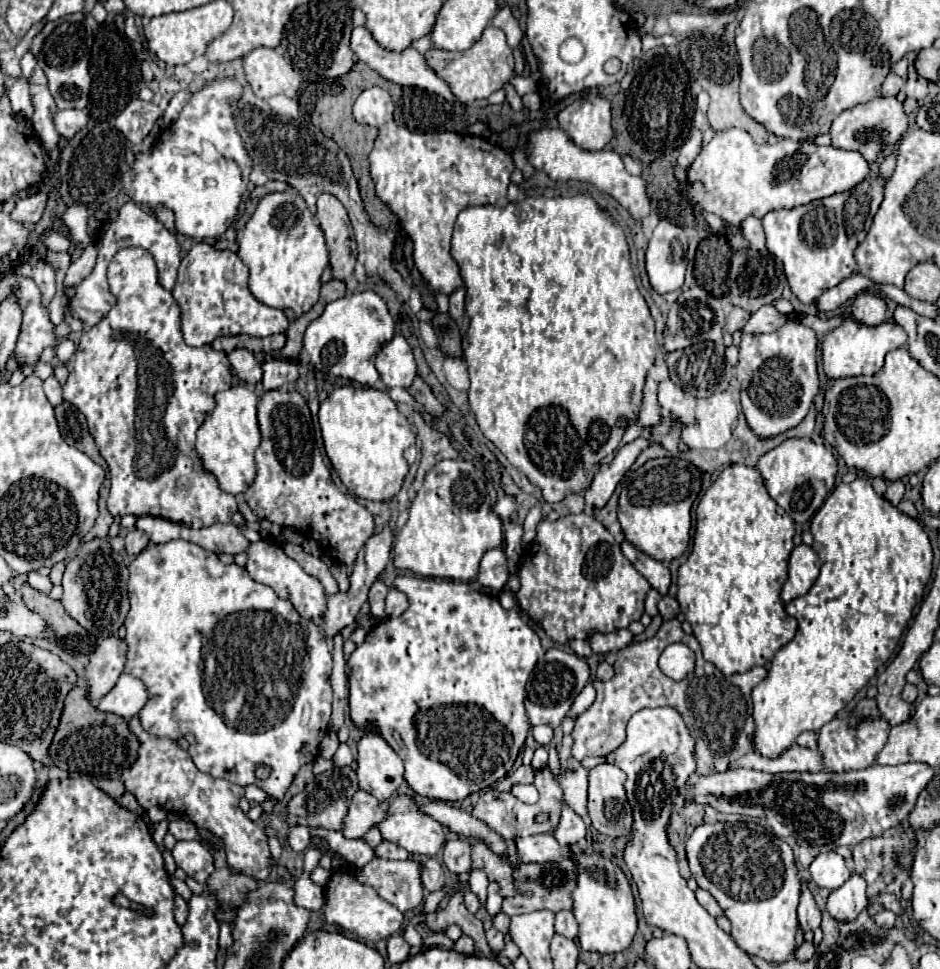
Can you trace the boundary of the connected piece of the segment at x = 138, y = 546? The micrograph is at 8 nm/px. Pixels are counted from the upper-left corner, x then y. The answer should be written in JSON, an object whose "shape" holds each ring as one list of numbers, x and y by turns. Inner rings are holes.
{"shape":[[133,530,125,538,125,548,129,556,137,556,149,544,149,536,143,530]]}

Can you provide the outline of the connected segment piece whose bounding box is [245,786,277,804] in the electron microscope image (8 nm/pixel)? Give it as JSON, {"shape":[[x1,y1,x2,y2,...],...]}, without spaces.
{"shape":[[247,786,245,788,245,798,247,800,255,800,257,804,261,804,261,802,265,802,265,800,271,800,273,804,277,804,277,800,275,798,271,798,269,794,265,794,261,788,257,788,257,786]]}

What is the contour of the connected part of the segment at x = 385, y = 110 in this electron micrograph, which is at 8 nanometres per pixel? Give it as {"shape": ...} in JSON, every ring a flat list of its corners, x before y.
{"shape":[[377,86,367,88,353,106,353,116,359,124,379,128,379,136,369,154,371,178,375,182,377,196,399,218,401,226,405,228,405,232,411,236,411,240,415,244,415,250,413,250,415,268,421,272,423,280,431,286,431,290,435,294,449,296,449,294,453,294,453,290,457,290,457,286,463,286,457,262,449,254,451,234,453,234,453,224,457,220,457,214,467,206,479,206,479,204,505,206,509,176,515,170,515,164,513,164,513,158,509,152,493,146,487,140,477,138,477,136,459,136,455,132,422,133,397,126,391,108,393,108,393,100,391,100,389,92,383,88,377,88]]}

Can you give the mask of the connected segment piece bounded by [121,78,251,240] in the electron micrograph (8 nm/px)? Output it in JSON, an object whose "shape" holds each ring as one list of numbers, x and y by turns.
{"shape":[[231,78,209,82,203,90,191,94,179,118,173,122,173,126,169,126,161,134,153,150,137,154,131,168,121,176,123,190,133,202,145,204,149,208,155,208,155,206,171,208,175,214,175,232,181,236,187,236,193,240,221,236,233,222,241,196,247,190,251,158,247,150,243,148,243,142,231,118,231,102,237,100,239,96,241,96,241,86,237,80,231,80]]}

